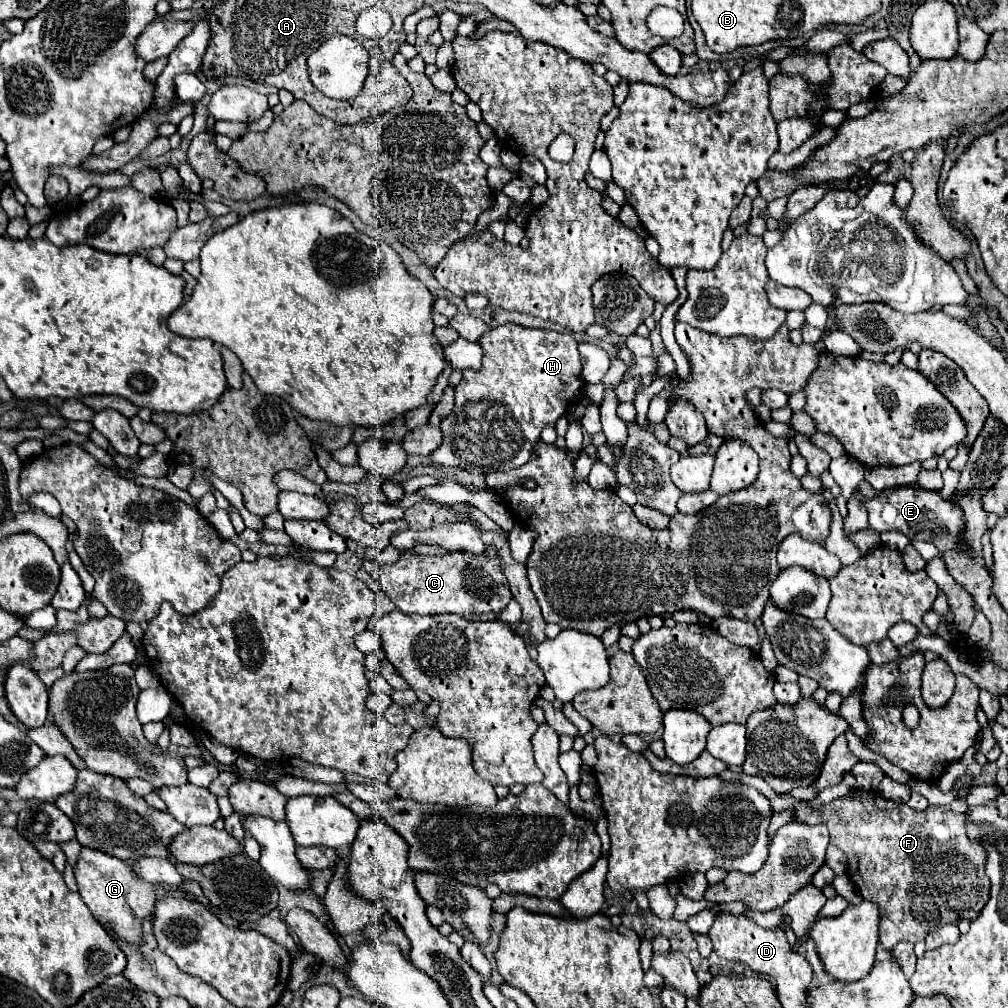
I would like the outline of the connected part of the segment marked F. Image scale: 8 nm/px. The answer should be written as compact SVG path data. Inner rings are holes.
M853 791L819 807L797 803L793 807L793 821L805 825L825 825L829 829L831 845L839 847L847 855L851 883L857 885L863 899L875 901L881 907L879 943L885 949L893 949L899 941L923 941L931 929L945 923L957 923L959 919L973 921L987 903L989 879L983 873L983 847L971 843L963 835L965 811L967 803L963 797L945 807L929 805L925 811L913 811L909 805L891 803L879 791ZM937 859L955 859L955 865L935 865Z

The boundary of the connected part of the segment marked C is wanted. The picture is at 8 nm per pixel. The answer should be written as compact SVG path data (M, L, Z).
M487 549L485 555L461 551L444 556L405 553L397 563L381 565L375 579L381 591L407 615L455 613L471 621L497 621L511 599L507 579L503 579L503 571L499 571L495 549Z

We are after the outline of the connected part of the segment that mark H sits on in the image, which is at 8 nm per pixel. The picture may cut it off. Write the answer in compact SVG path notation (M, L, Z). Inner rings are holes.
M505 323L489 329L479 343L485 351L483 367L479 373L463 373L461 383L455 387L455 407L439 425L443 431L443 443L431 453L431 463L439 467L461 467L471 475L509 471L527 463L529 451L539 439L541 429L545 425L555 425L575 397L583 393L585 385L581 381L581 355L577 341L569 333Z

